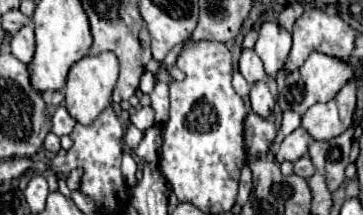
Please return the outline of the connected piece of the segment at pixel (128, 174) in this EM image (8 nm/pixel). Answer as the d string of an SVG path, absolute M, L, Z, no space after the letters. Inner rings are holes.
M123 153L123 165L121 165L121 171L123 171L123 177L127 181L129 187L135 187L137 185L137 179L135 179L135 171L137 171L137 165L135 165L135 159L131 157L131 153Z

